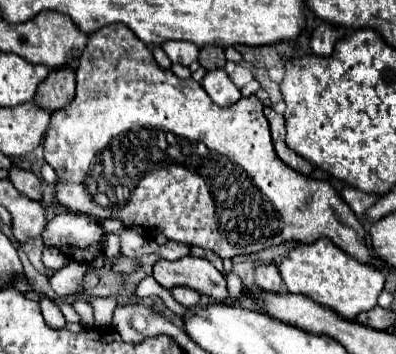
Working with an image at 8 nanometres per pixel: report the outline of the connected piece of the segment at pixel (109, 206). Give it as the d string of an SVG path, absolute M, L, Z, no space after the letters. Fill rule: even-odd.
M109 24L89 36L87 48L81 54L79 68L77 68L75 76L77 76L75 100L67 108L51 114L51 126L45 134L45 160L47 160L47 164L53 166L53 170L59 176L59 182L55 186L55 194L61 204L65 204L73 210L79 210L83 214L95 216L95 218L111 218L111 216L121 218L125 222L125 226L141 232L146 239L150 239L152 236L154 239L159 233L165 234L169 240L183 242L187 246L207 248L221 258L233 258L237 254L253 254L253 252L259 252L267 246L281 244L285 240L297 240L303 244L311 244L317 238L329 238L335 246L339 246L341 250L345 250L353 258L371 264L373 252L369 248L365 248L365 230L363 230L361 222L357 220L355 212L343 202L343 198L335 192L335 188L329 182L307 178L307 176L291 170L287 164L279 162L279 158L273 150L273 144L271 144L269 122L263 116L263 104L255 94L243 96L239 102L235 102L227 108L217 106L207 96L207 92L203 90L203 86L199 82L193 82L189 78L189 84L187 84L187 82L181 82L171 70L163 70L155 62L151 50L125 24Z

